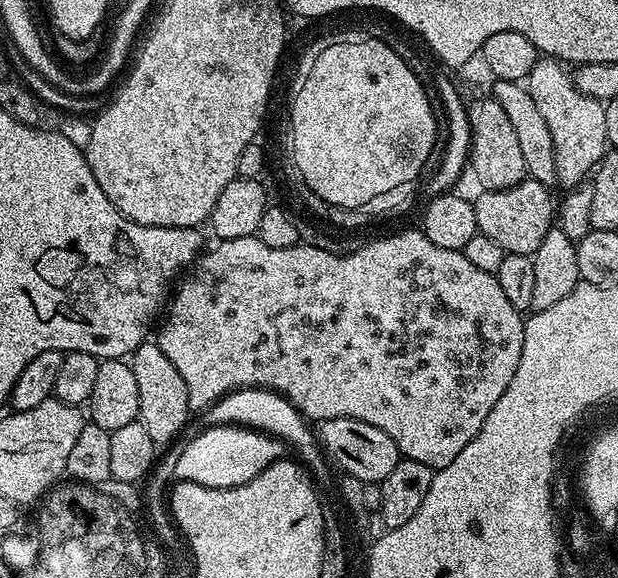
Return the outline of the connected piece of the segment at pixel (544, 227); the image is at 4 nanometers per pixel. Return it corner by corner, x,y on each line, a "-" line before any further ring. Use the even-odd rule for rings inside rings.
531,176
507,189
488,189
479,192
479,197
473,198
478,232
500,243
506,254
519,253
525,257
531,256
536,247
544,243
544,235
548,235
556,221
556,197
550,192
551,186
540,183

